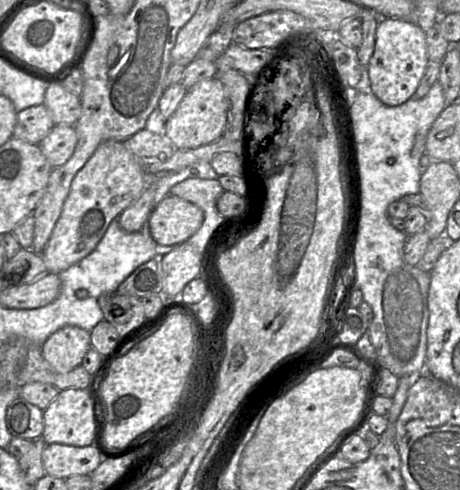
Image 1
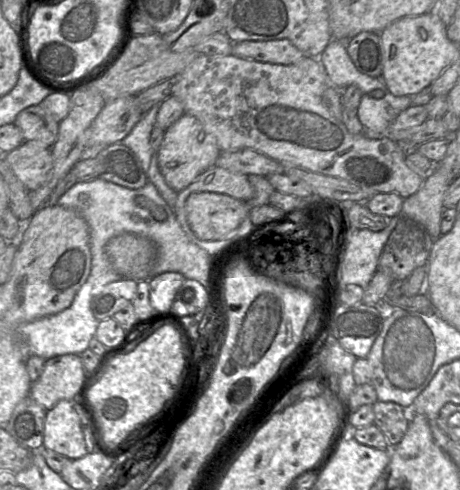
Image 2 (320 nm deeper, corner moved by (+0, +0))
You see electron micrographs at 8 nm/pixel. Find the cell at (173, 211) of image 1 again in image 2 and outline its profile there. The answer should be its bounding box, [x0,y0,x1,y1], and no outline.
[185,192,248,241]

